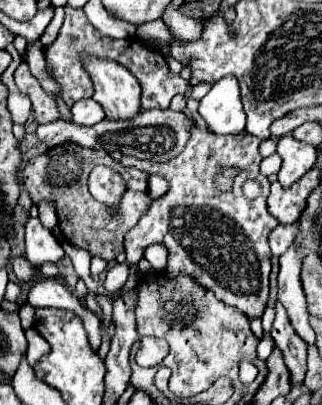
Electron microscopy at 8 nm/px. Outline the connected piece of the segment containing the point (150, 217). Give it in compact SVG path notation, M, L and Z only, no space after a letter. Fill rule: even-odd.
M191 121L191 139L187 141L183 153L179 153L175 159L167 163L153 163L153 161L141 161L135 157L121 157L121 165L135 167L139 171L145 171L149 175L161 175L169 181L169 191L158 199L155 199L149 207L149 211L139 219L139 223L125 233L125 257L127 265L135 267L139 259L143 257L143 251L151 243L163 243L169 249L169 261L167 261L167 273L169 277L175 277L179 273L185 273L211 289L217 299L221 299L225 305L237 307L243 311L249 319L261 317L267 299L269 299L269 273L271 273L271 251L267 245L267 233L275 229L279 223L273 221L273 217L267 213L267 193L269 193L269 181L259 171L261 153L259 153L261 139L251 137L247 131L237 135L213 135L209 131L199 129L197 121ZM225 167L239 167L241 173L233 179L231 193L219 193L213 185L215 173L219 173ZM247 179L255 179L261 185L261 193L255 199L247 199L243 195L242 185Z

